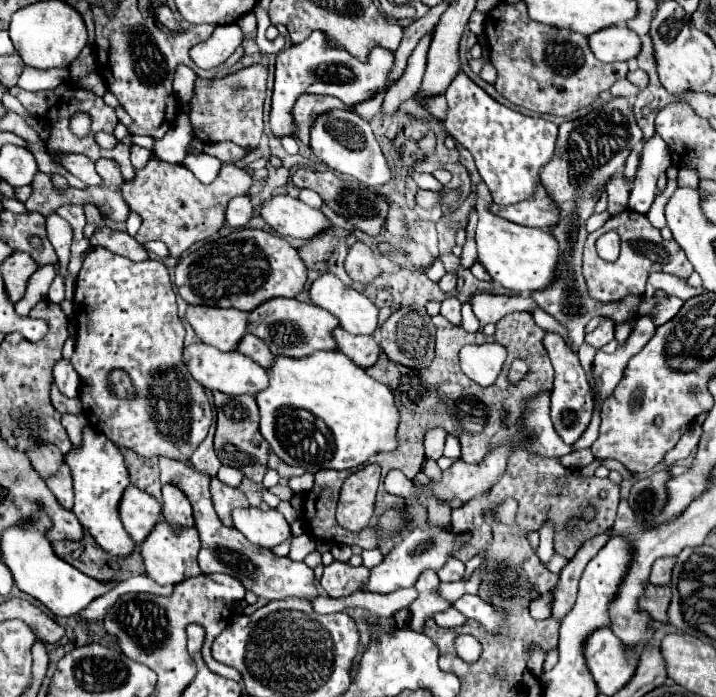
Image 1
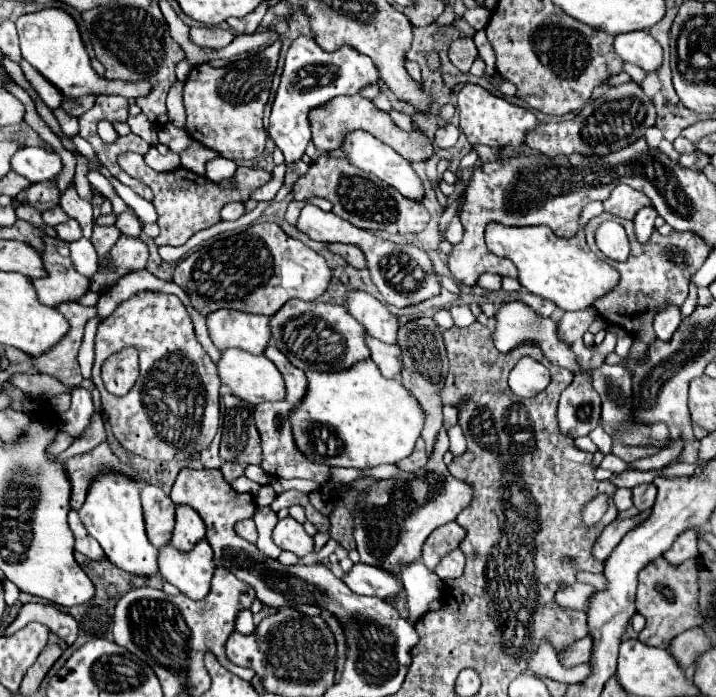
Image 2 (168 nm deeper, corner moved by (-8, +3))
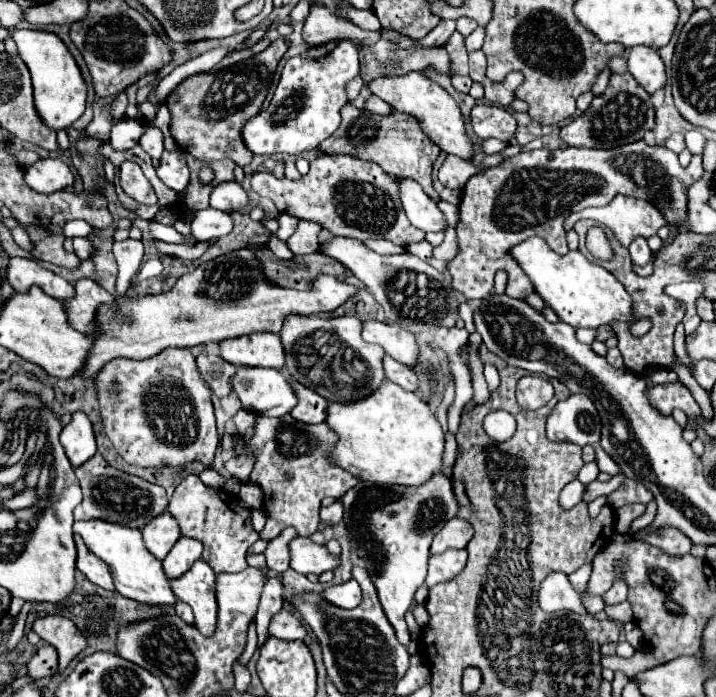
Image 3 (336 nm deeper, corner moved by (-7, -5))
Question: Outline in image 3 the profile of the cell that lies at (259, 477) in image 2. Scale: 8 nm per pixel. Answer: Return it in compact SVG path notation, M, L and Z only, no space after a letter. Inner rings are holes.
M243 483L241 491L239 491L239 503L241 503L241 507L245 505L245 509L261 509L261 505L263 505L261 489L251 483Z

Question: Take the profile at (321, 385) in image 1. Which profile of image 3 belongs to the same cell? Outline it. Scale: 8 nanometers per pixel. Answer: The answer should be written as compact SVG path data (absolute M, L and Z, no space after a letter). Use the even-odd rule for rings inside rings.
M385 381L379 393L371 393L371 397L357 401L355 405L329 403L329 417L325 423L339 433L339 441L331 451L331 461L335 461L339 467L353 473L355 477L361 477L363 481L419 487L427 483L433 475L441 473L445 435L439 421L435 419L435 411L417 393L403 391L391 381Z

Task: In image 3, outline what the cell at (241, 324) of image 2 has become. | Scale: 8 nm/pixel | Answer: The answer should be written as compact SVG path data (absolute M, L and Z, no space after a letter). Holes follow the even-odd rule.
M253 333L251 337L237 337L219 343L219 355L237 367L285 367L285 351L281 337L273 333Z

